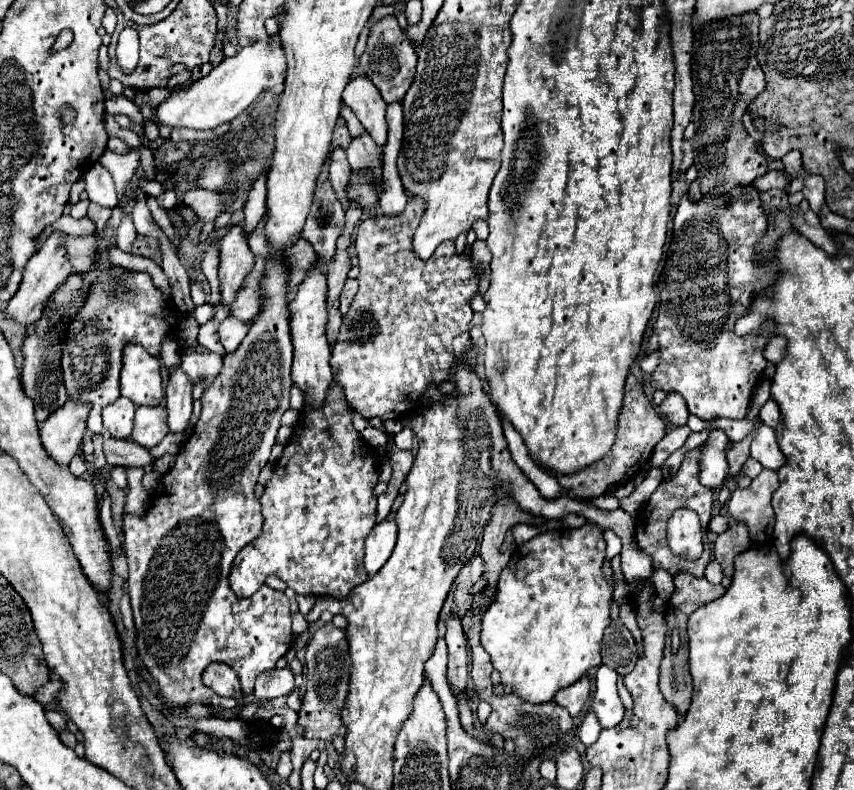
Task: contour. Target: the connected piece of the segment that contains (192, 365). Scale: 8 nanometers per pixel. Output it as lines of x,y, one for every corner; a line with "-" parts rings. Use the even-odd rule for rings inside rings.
192,353
181,359
183,373
193,383
193,399
199,399
207,385
211,385
223,367
223,359
214,353

